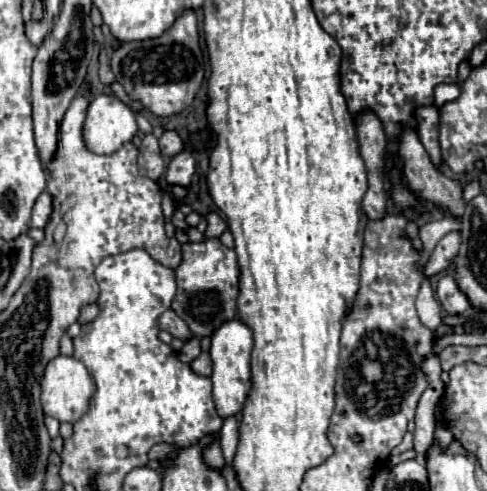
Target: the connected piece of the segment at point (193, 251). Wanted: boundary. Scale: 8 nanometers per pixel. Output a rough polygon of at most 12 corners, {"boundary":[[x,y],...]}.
{"boundary":[[219,239],[183,245],[171,309],[197,337],[237,315],[239,263]]}

